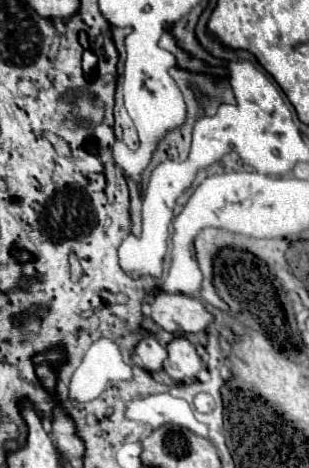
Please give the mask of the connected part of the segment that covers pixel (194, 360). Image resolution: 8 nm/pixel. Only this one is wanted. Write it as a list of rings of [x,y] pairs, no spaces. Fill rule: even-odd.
[[[177,333],[167,343],[167,359],[163,361],[163,369],[177,383],[181,383],[185,377],[195,377],[197,371],[203,369],[201,357],[183,333]]]

